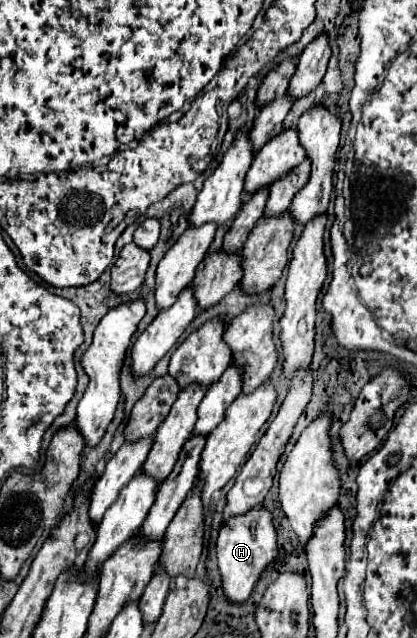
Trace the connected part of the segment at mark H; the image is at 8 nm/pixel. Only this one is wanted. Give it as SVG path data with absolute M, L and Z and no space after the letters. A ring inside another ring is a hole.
M249 510L243 516L227 520L227 524L219 530L217 540L217 560L219 560L219 574L221 574L221 588L227 600L233 604L241 604L249 600L253 588L263 572L263 568L277 556L277 532L271 522L271 514L267 510Z

